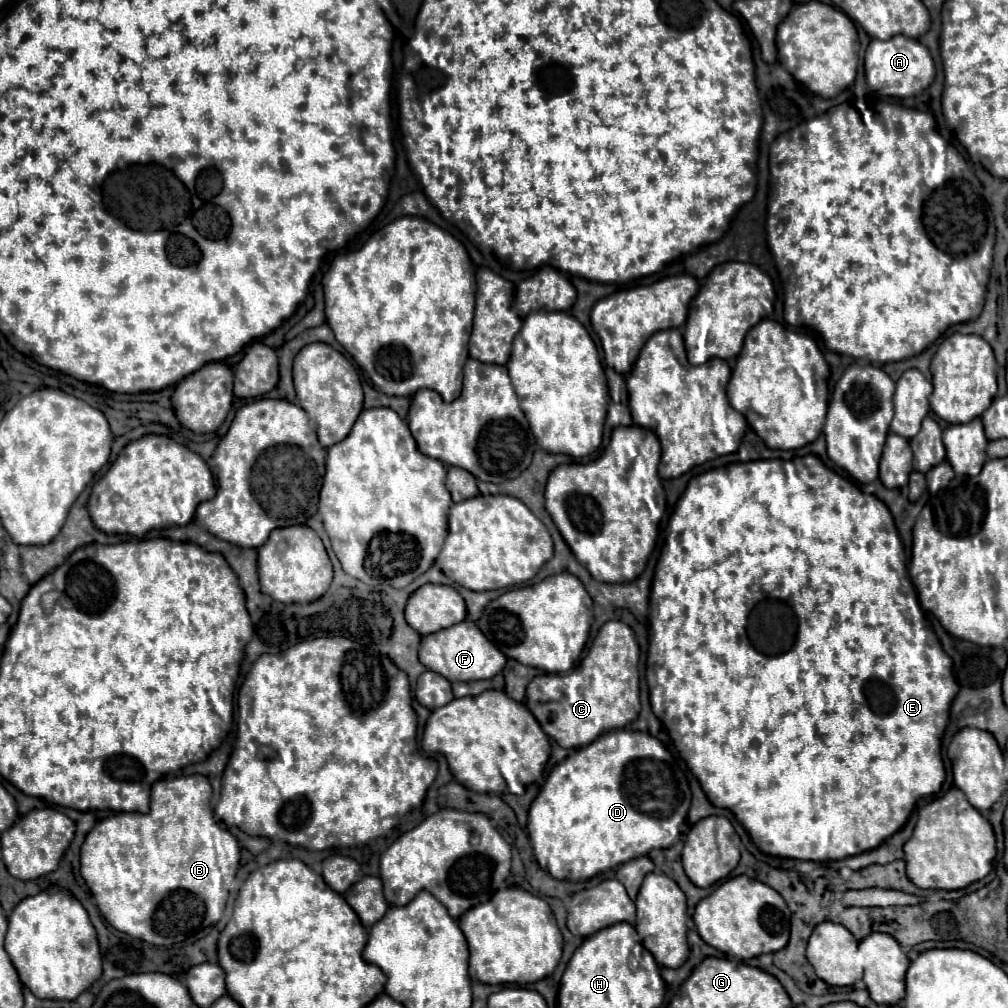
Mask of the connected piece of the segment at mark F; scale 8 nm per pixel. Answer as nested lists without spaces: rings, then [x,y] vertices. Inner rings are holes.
[[[468,619],[462,623],[456,623],[448,629],[442,629],[438,633],[424,635],[422,643],[420,643],[420,661],[426,669],[444,675],[452,683],[454,681],[490,679],[490,677],[498,675],[506,665],[504,653],[500,653],[500,649],[496,649],[484,637],[484,633],[480,633],[478,625],[474,621],[468,621]]]

